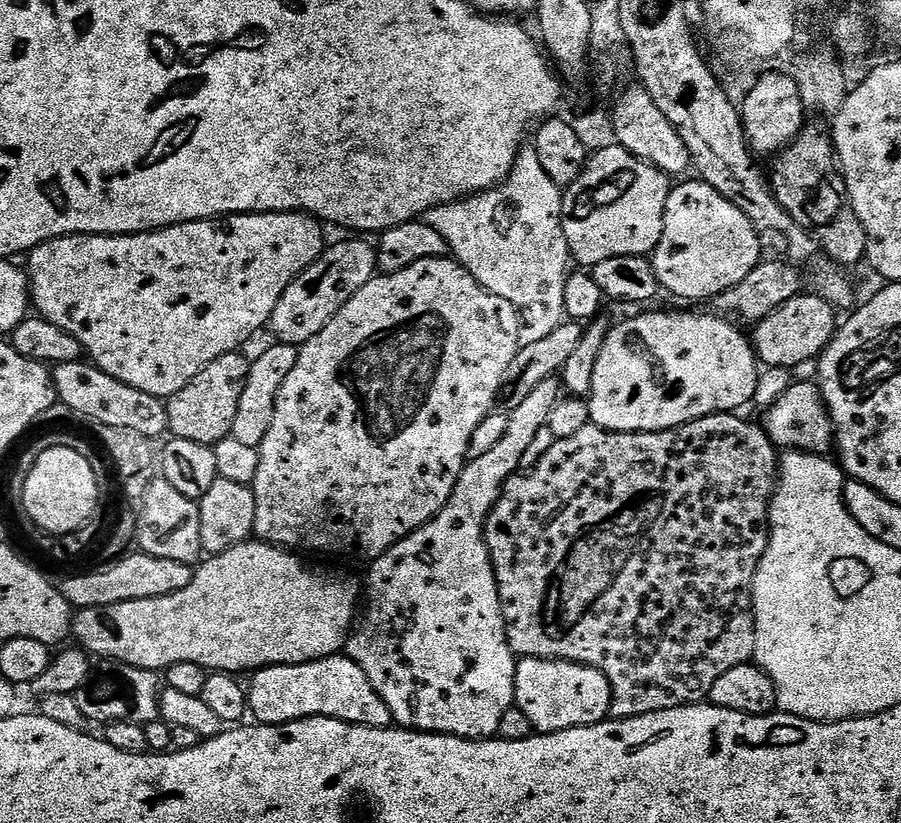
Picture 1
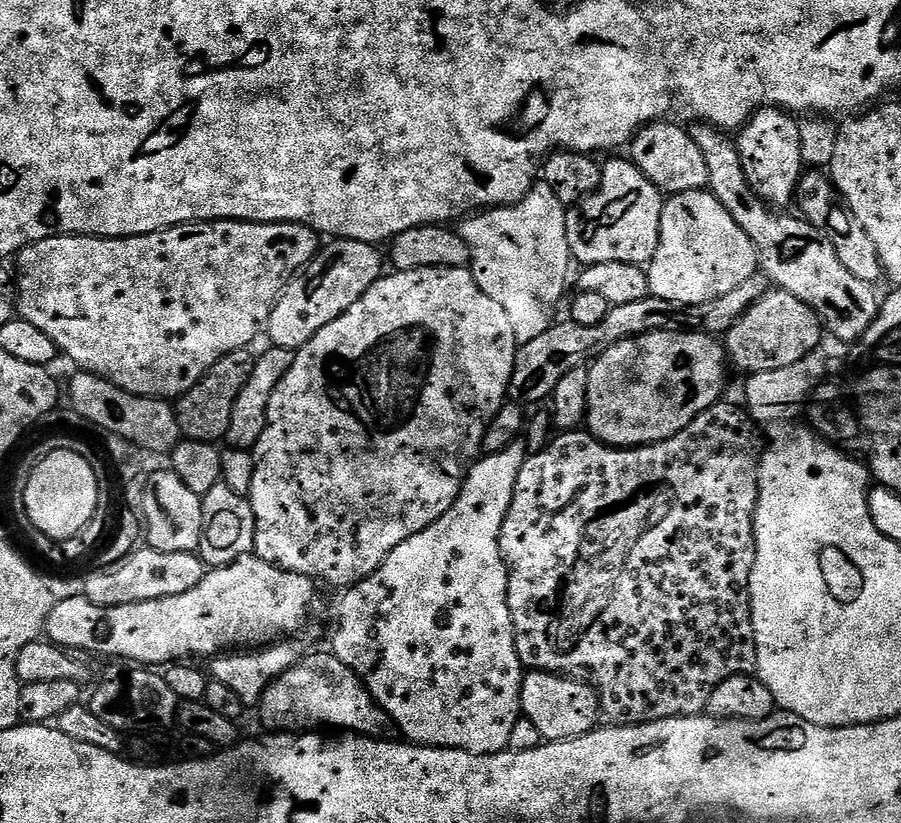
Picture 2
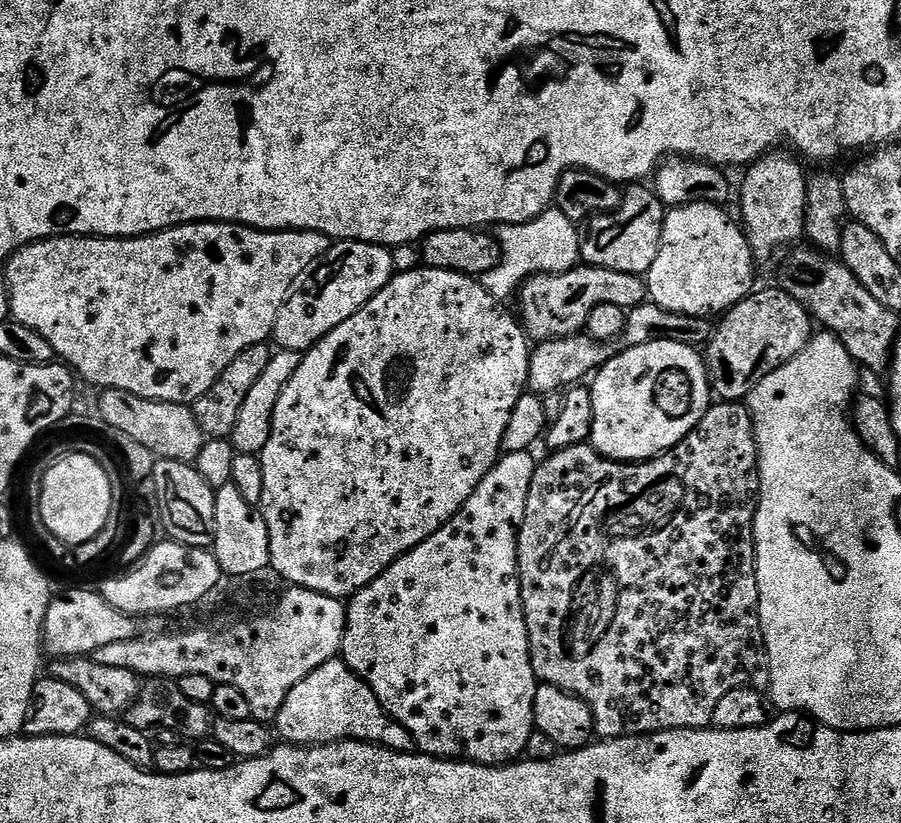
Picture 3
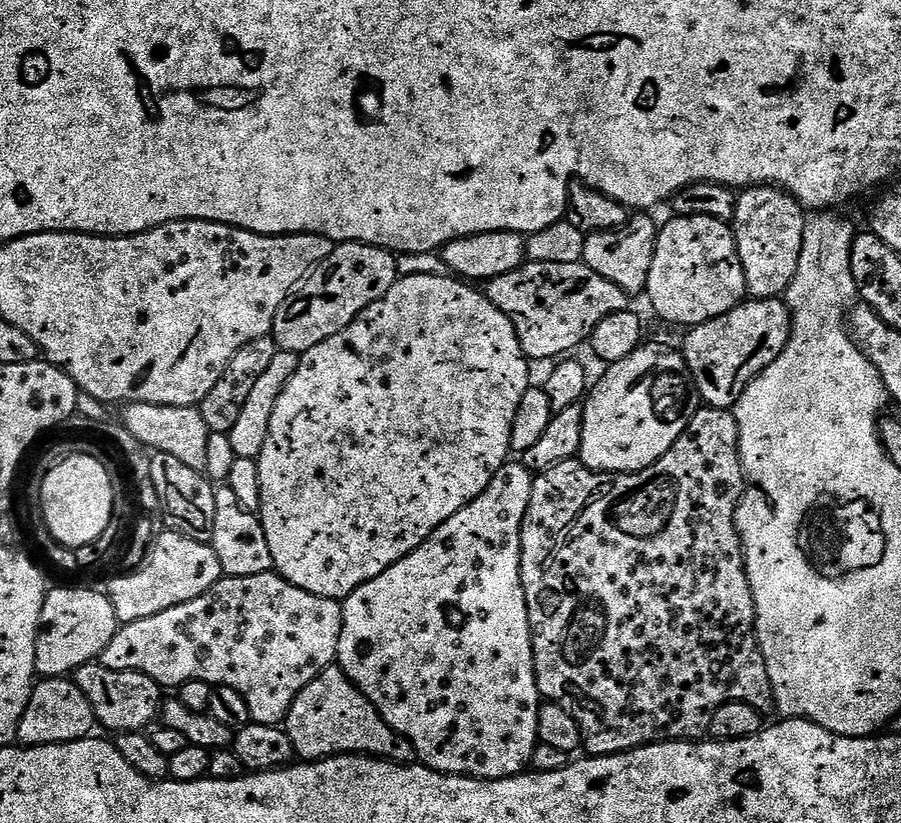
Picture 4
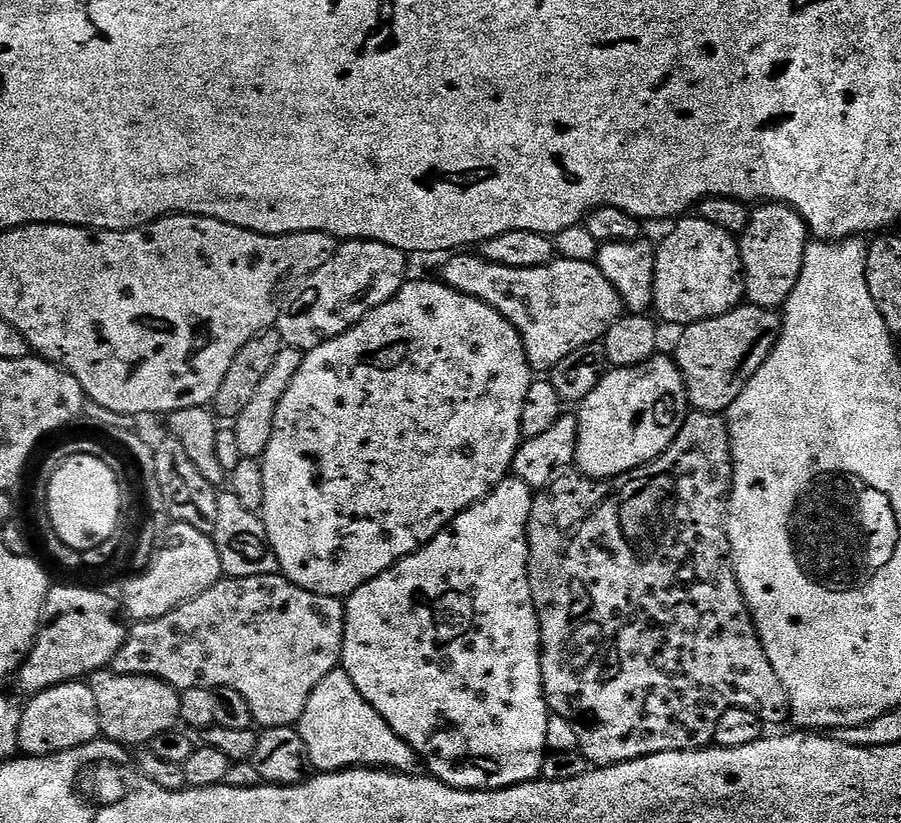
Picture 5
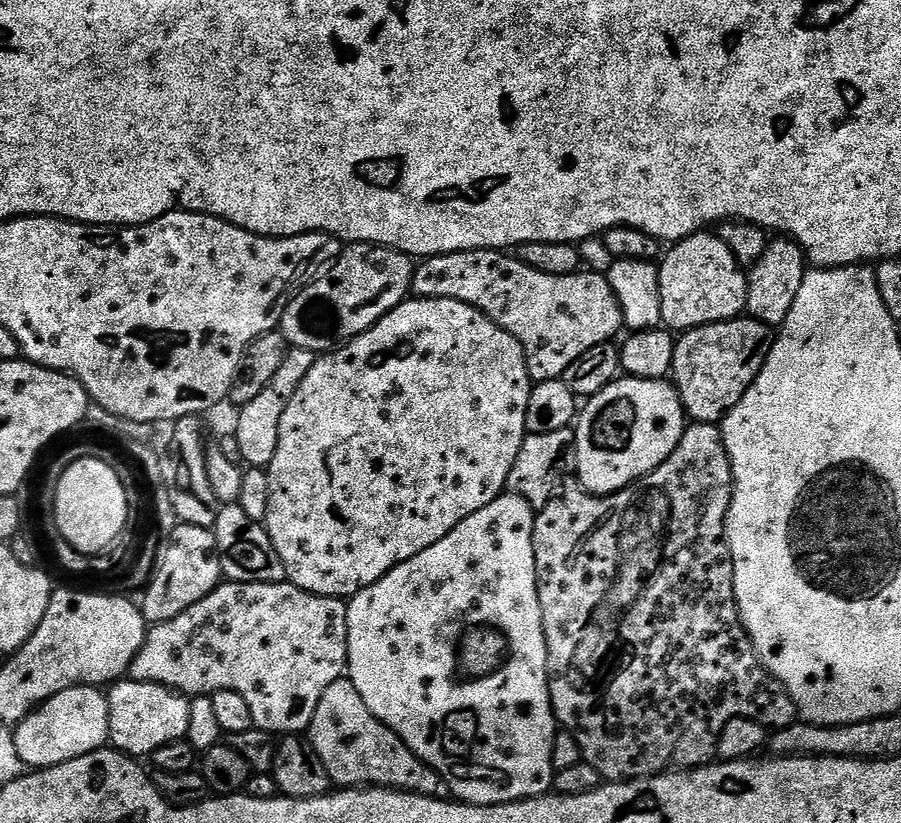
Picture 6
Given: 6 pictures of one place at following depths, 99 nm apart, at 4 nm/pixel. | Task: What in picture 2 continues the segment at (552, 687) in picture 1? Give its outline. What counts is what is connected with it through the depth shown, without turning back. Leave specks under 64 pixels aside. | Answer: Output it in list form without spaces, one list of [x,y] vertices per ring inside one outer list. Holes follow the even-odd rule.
[[[539,670],[525,671],[520,691],[520,711],[524,718],[538,728],[544,742],[585,736],[597,728],[602,720],[600,698],[591,684]]]

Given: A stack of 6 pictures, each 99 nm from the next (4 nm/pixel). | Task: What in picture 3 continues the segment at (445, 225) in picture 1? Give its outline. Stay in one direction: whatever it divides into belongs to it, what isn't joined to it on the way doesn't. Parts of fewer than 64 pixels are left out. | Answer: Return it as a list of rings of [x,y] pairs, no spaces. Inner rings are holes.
[[[554,206],[547,208],[539,218],[528,224],[506,224],[499,232],[500,261],[494,269],[482,276],[482,283],[484,289],[501,302],[507,301],[507,296],[515,297],[520,285],[532,276],[569,272],[581,263],[581,233],[577,225]]]

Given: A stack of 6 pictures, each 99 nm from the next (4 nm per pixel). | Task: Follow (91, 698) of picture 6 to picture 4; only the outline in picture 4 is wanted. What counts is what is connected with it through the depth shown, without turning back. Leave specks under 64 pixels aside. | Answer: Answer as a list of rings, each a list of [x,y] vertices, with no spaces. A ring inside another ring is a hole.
[[[44,678],[33,687],[32,697],[16,731],[16,740],[24,746],[74,744],[87,741],[93,735],[92,728],[96,727],[94,710],[77,684],[68,678]]]

